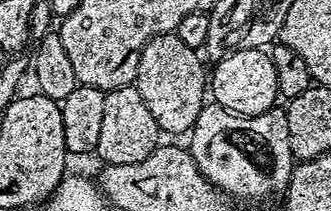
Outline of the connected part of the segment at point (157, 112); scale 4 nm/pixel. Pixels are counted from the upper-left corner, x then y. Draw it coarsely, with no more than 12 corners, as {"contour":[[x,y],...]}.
{"contour":[[176,32],[143,47],[135,84],[162,134],[188,134],[207,69]]}

